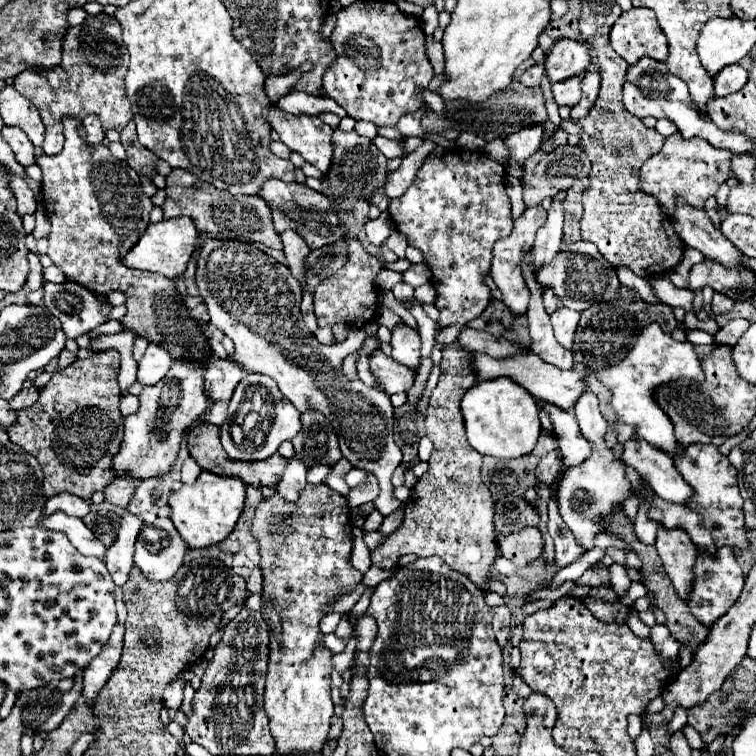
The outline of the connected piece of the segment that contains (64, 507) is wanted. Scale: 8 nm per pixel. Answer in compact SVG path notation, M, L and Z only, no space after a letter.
M58 493L56 497L50 497L44 505L44 517L62 511L66 515L74 515L74 517L84 517L90 511L90 503L82 501L80 497L72 497L72 493Z

